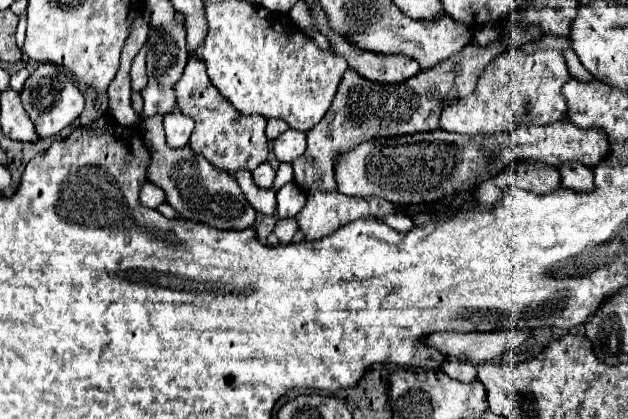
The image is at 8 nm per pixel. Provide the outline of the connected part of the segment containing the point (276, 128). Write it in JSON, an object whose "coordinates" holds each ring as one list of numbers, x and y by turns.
{"coordinates":[[270,118,270,120,268,120,268,126,266,126,266,136,268,136,270,140,274,140,274,138,278,138,280,134,284,134,288,128,290,128,288,122,278,120,278,118]]}

